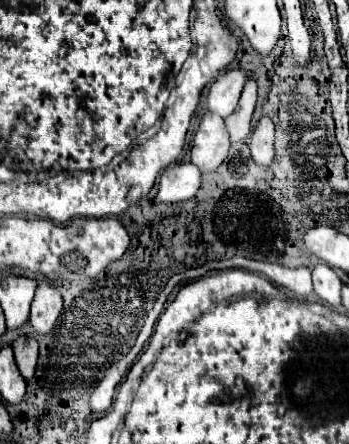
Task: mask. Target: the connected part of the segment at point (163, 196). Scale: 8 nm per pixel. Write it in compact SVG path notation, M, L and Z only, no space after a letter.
M185 162L169 166L161 176L157 198L161 202L189 200L199 190L199 182L201 182L201 172L199 168L195 168L195 164Z

